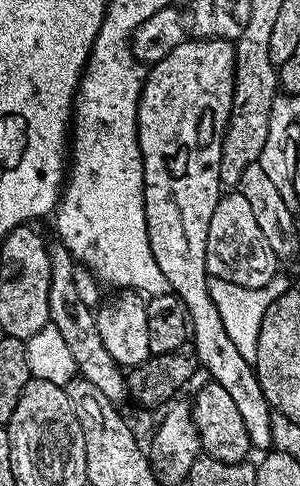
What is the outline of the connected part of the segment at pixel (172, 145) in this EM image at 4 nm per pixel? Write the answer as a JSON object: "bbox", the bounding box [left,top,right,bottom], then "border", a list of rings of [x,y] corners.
{"bbox":[138,37,274,453],"border":[[[195,37],[185,38],[182,45],[178,45],[178,49],[174,49],[174,53],[170,53],[170,57],[162,57],[162,61],[151,64],[150,70],[147,72],[144,88],[140,94],[140,104],[138,105],[138,145],[142,153],[142,165],[144,166],[144,208],[146,209],[146,229],[150,237],[150,249],[154,253],[154,261],[158,261],[158,269],[162,269],[162,273],[166,277],[171,294],[176,295],[182,301],[182,305],[188,311],[188,322],[190,324],[190,342],[192,348],[196,351],[196,361],[201,368],[204,367],[209,371],[211,382],[222,385],[222,389],[226,389],[226,393],[230,393],[230,398],[234,401],[234,405],[238,409],[238,413],[242,417],[243,424],[246,425],[246,437],[250,437],[253,448],[260,453],[267,452],[272,447],[271,439],[271,417],[274,412],[273,408],[268,404],[266,397],[263,395],[259,387],[259,381],[253,364],[246,361],[246,357],[242,357],[242,353],[238,353],[238,345],[234,345],[234,341],[230,341],[230,333],[226,333],[226,325],[222,325],[222,317],[218,314],[218,307],[214,305],[214,301],[210,297],[210,289],[208,288],[208,230],[210,229],[210,217],[214,217],[214,205],[218,205],[222,194],[222,184],[220,182],[220,162],[222,161],[222,141],[224,140],[224,130],[228,124],[230,117],[230,109],[234,101],[234,77],[236,76],[236,49],[233,40],[230,39],[197,39]]]}

